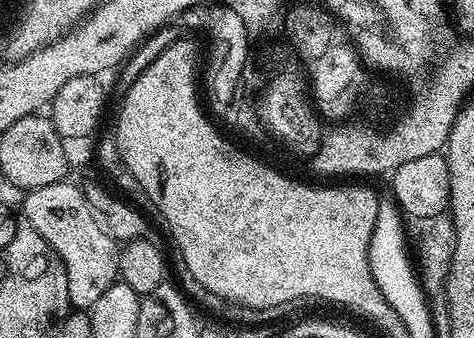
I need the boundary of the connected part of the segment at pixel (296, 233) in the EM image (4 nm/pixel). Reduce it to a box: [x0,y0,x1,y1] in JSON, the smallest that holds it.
[112,38,384,311]

